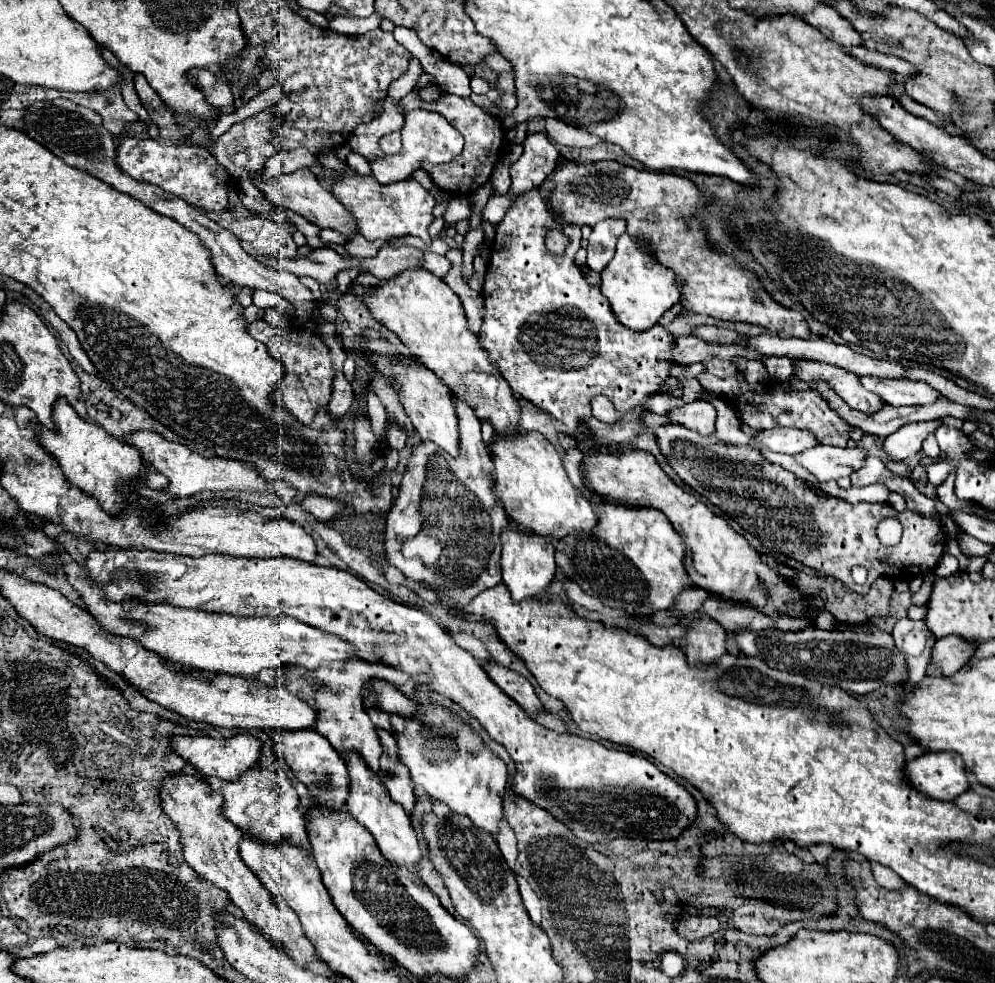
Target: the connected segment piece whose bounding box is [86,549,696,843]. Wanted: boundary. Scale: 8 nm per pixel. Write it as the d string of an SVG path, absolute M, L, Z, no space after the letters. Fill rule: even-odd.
M126 549L104 553L94 551L90 553L86 567L96 583L106 583L104 591L108 599L118 603L122 599L138 599L142 603L168 603L174 607L228 613L240 617L280 617L284 613L326 633L338 635L340 639L346 639L346 643L354 647L354 655L358 655L358 659L364 659L368 663L380 661L408 675L428 675L432 679L432 683L428 685L432 691L464 707L472 717L480 721L480 725L494 741L506 747L506 751L516 763L516 775L510 785L512 791L518 797L536 803L536 807L550 811L550 815L566 823L566 827L570 827L570 831L574 831L574 835L582 841L596 843L616 837L646 837L646 831L666 831L666 839L674 839L696 819L696 803L692 795L674 779L666 777L648 759L626 751L606 749L602 743L572 733L556 733L534 723L510 697L506 697L504 691L494 685L494 681L488 679L486 671L478 665L478 661L468 651L458 647L428 613L386 599L358 577L332 565L314 565L290 557L230 559L230 555L204 555L200 559L194 559L172 553L156 553L148 549ZM610 787L626 787L626 791L610 791ZM634 811L638 811L638 827L642 827L642 831L630 831L630 827L634 827Z

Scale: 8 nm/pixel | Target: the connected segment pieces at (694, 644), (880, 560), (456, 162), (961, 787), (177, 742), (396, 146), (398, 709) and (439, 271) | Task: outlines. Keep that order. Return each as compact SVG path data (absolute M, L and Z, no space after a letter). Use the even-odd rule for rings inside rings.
M698 619L698 623L690 623L686 627L686 643L684 653L690 665L706 665L718 661L726 653L726 637L728 633L714 623L714 619Z
M674 423L658 427L654 433L664 457L678 477L712 505L722 509L726 517L754 535L764 547L796 559L824 575L832 575L856 593L866 593L878 575L894 581L910 581L918 575L928 575L942 557L946 535L940 519L934 519L934 515L918 515L910 509L896 513L894 517L904 525L902 541L896 547L884 547L876 537L876 525L884 517L890 517L888 503L862 501L852 505L840 497L818 495L794 473L766 461L750 445L736 447L720 443L712 435L704 437ZM854 565L868 569L868 581L864 585L852 581L850 569Z
M416 87L412 93L408 93L406 97L400 99L400 107L402 111L412 111L412 109L426 109L426 111L436 111L442 117L448 119L448 123L452 127L456 127L462 135L464 135L464 151L454 157L450 163L442 163L442 165L434 165L430 167L430 163L426 163L426 167L422 167L434 181L436 187L444 187L442 191L452 193L452 195L470 195L474 193L480 185L484 185L490 179L490 173L494 169L494 165L498 163L500 151L502 151L502 141L504 141L504 131L502 131L502 123L500 119L496 119L494 115L486 113L484 109L480 109L478 105L472 103L470 97L458 97L458 95L440 95L436 101L428 103L424 99L418 97L420 87Z
M924 753L916 757L906 763L906 783L938 801L952 801L968 791L966 769L958 753Z
M176 735L172 741L172 751L176 755L180 755L184 761L188 761L196 771L200 771L200 775L204 777L220 777L222 781L236 781L246 769L252 769L254 765L258 765L260 759L260 739L252 737L252 735L234 735L228 739L214 739L208 735L196 735L196 737L188 737L188 735Z
M398 131L396 133L388 133L380 139L380 147L384 149L386 155L398 155L398 151L402 151L402 143L398 139Z
M372 681L372 683L378 693L378 705L386 713L398 713L398 715L414 713L414 701L404 697L392 683L386 683L386 681Z
M427 251L424 256L423 267L437 277L440 277L440 279L444 279L444 275L450 269L450 261L443 255Z

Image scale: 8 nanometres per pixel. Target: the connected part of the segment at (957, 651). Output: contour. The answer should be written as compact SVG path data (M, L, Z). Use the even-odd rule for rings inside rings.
M948 635L946 639L936 641L936 647L932 651L932 663L940 675L954 675L974 657L976 649L978 647L974 647L974 643L958 639L958 635Z

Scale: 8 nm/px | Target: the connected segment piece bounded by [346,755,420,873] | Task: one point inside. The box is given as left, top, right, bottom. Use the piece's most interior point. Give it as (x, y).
(369, 802)

